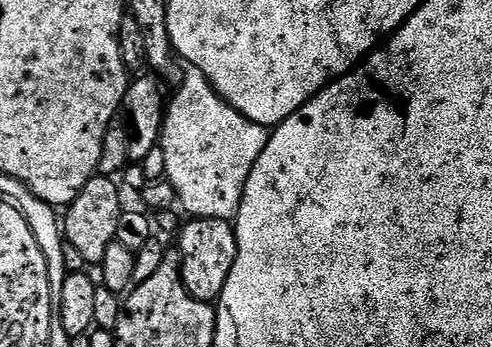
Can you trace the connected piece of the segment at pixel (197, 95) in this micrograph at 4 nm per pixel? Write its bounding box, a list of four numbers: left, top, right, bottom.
[159,67,270,221]

